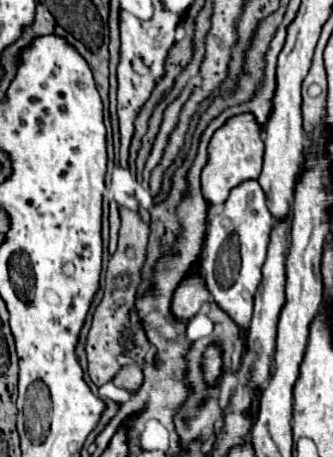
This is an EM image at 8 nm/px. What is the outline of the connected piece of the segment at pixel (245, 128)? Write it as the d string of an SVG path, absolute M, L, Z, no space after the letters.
M242 114L230 122L230 126L222 126L210 142L210 162L202 170L202 192L206 200L214 206L226 202L232 188L240 186L246 180L258 180L262 170L264 156L264 138L262 130L250 114Z

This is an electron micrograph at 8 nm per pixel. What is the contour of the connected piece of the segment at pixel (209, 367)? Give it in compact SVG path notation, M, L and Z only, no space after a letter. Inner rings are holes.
M210 346L206 352L206 358L204 358L204 374L206 374L208 382L214 382L220 376L220 364L222 364L220 350L216 346Z

